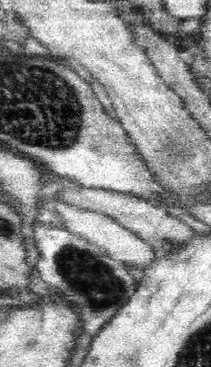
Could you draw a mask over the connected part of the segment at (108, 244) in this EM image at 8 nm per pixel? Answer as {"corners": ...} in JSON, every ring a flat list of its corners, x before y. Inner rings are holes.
{"corners":[[56,198,46,199,46,202,40,202,41,209,49,209,62,217,63,227,66,230,75,232,77,236,96,244,98,247,105,249,112,259,123,262,125,265,134,265,138,269,146,269,150,261,154,259,154,250,144,240,138,238,130,230,116,223,110,216,94,213,82,208,68,206]]}

